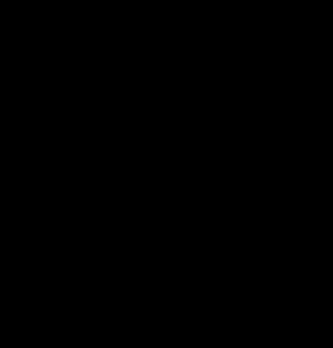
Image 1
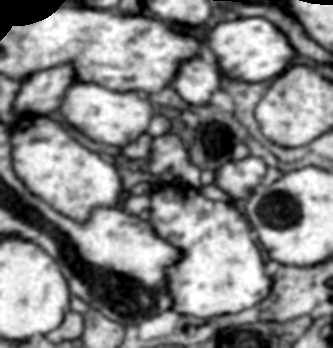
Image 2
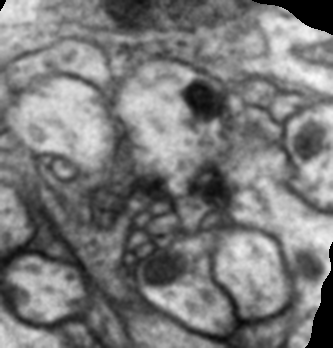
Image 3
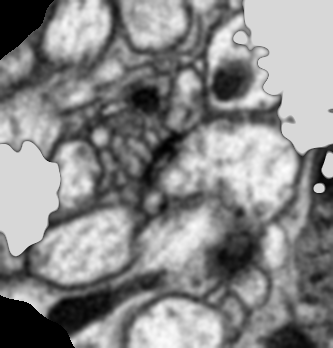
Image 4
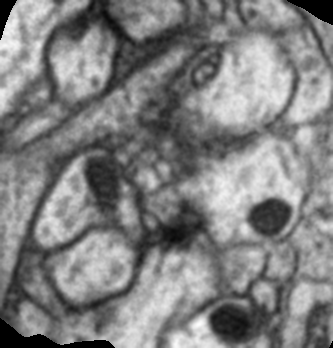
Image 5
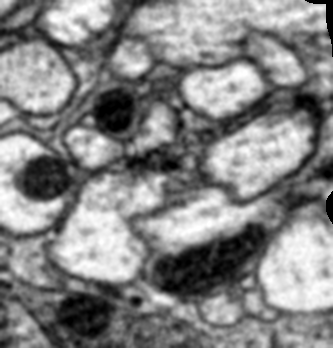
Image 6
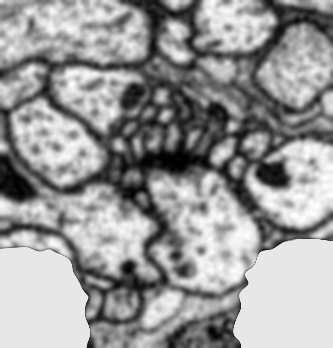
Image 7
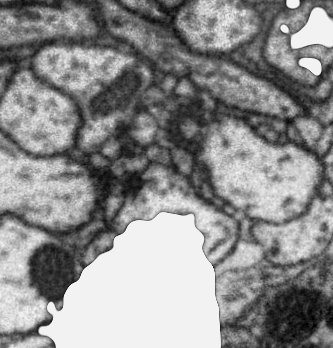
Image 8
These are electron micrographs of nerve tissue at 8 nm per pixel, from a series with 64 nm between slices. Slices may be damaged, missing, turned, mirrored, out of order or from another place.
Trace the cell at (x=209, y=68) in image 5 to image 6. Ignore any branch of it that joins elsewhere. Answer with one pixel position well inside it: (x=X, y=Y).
(x=90, y=149)

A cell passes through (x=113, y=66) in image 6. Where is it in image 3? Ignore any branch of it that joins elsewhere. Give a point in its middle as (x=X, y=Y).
(x=106, y=325)

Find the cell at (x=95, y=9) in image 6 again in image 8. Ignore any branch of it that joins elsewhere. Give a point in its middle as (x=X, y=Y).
(x=215, y=22)

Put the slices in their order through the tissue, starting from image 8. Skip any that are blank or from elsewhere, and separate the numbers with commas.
8, 5, 3, 7, 4, 2, 6

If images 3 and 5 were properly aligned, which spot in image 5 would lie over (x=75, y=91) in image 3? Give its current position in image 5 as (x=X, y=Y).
(x=281, y=88)

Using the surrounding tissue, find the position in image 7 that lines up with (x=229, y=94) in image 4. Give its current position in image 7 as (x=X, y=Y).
(x=268, y=183)

